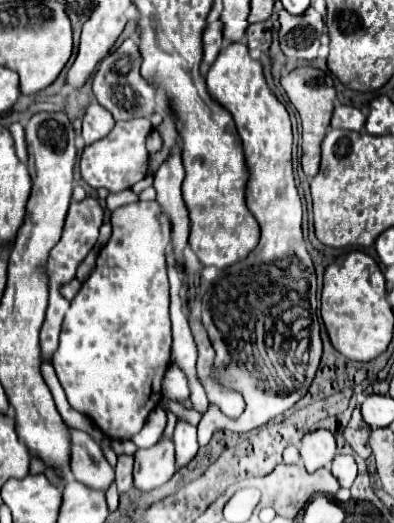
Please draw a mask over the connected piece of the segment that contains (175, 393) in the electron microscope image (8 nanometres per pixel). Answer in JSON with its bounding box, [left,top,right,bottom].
[162,365,188,403]

